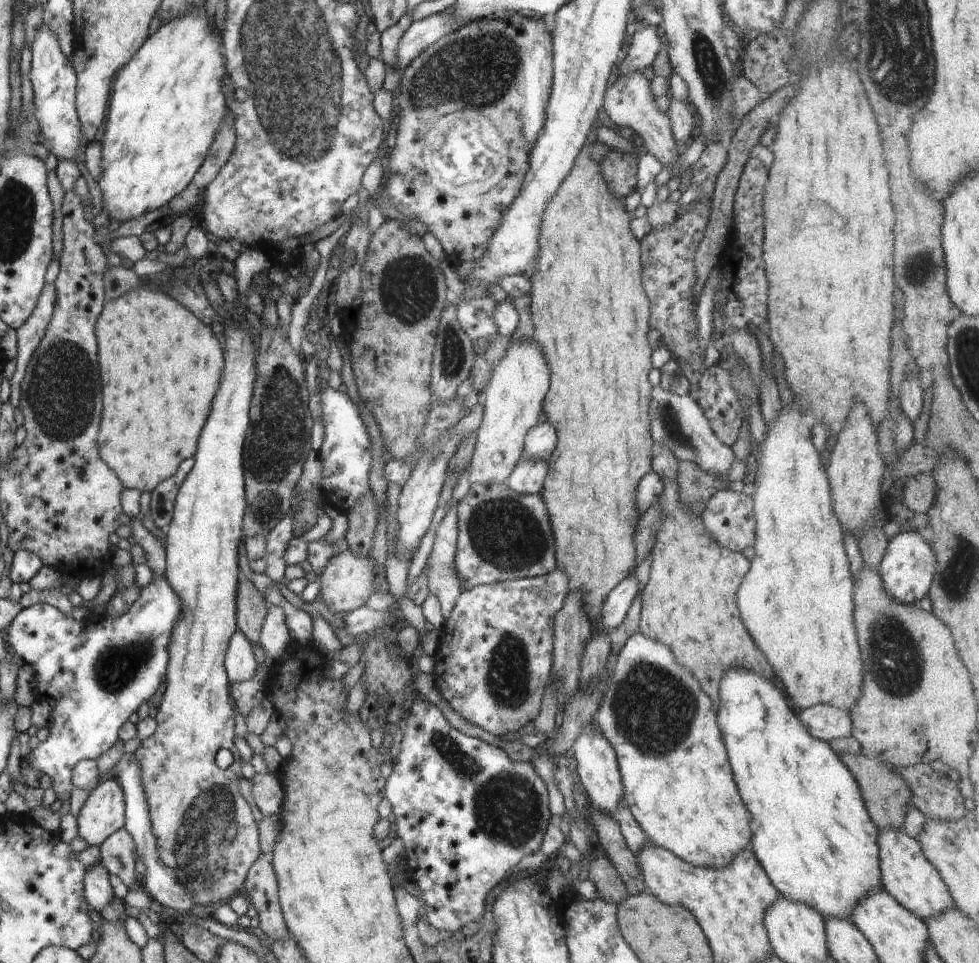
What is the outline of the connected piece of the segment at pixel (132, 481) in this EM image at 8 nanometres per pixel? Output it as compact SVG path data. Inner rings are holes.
M142 287L106 302L106 314L102 314L102 322L98 322L97 340L102 342L102 378L106 378L102 459L126 489L152 492L160 482L174 476L181 462L192 458L196 452L202 427L210 414L210 404L222 380L222 348L211 327L180 302L164 292Z

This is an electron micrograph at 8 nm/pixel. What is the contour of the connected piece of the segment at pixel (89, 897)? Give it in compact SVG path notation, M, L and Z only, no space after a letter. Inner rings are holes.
M93 865L89 867L89 872L85 876L85 895L86 902L90 902L90 910L101 912L108 908L108 904L114 898L112 886L108 882L108 871L100 866Z

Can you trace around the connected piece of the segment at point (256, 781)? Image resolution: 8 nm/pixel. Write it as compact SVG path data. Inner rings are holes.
M255 774L249 781L254 802L264 818L280 815L284 798L283 784L272 774Z

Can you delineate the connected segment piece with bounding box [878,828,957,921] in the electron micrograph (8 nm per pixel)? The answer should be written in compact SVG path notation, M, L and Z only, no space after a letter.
M894 828L878 830L882 885L900 906L923 921L932 917L936 918L936 916L941 917L948 913L948 910L957 908L940 873L928 862L921 850L921 844L916 839L911 838L904 831L894 830Z

